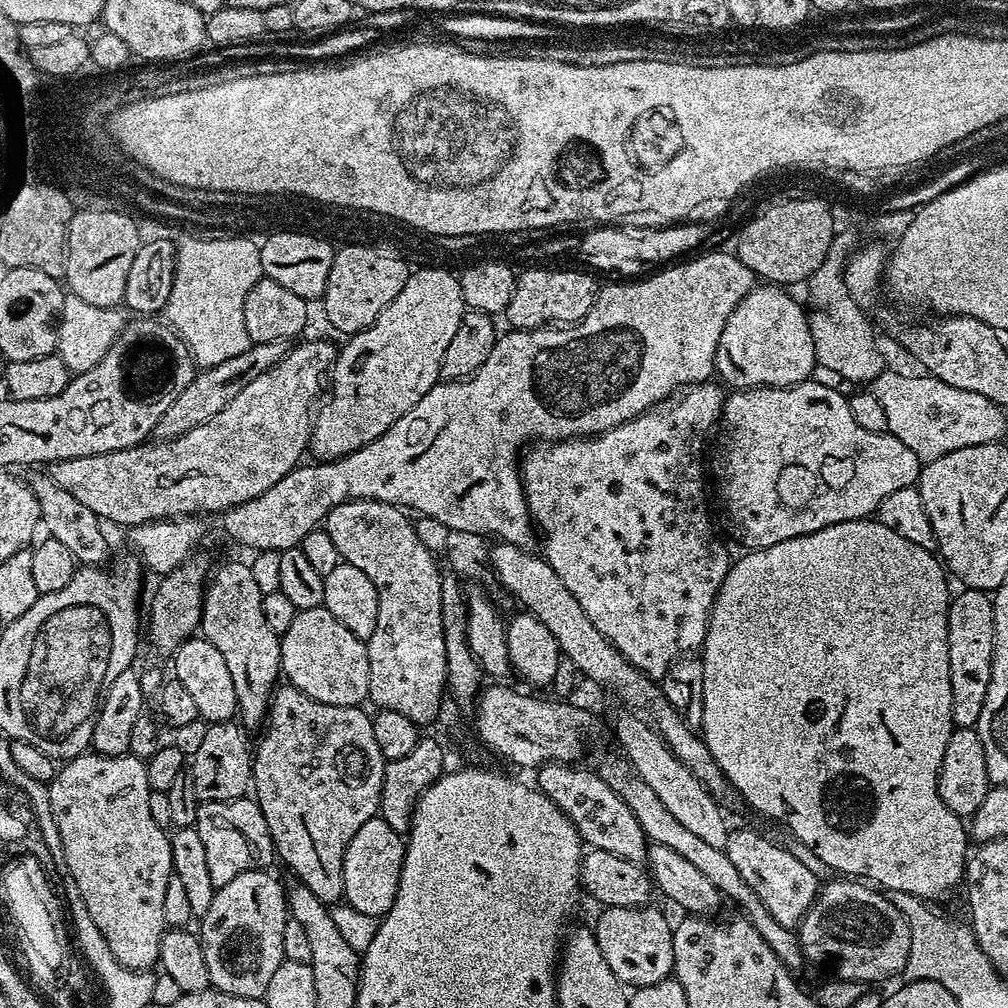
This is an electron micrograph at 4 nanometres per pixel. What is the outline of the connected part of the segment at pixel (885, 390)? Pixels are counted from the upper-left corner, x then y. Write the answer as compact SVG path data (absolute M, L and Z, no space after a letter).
M886 370L878 374L870 390L886 414L886 426L898 442L902 442L914 454L918 454L921 465L934 462L954 450L962 450L975 444L995 444L1003 441L1005 409L974 394L970 390L958 390L958 386L946 386L938 378L927 374L907 376L904 372Z

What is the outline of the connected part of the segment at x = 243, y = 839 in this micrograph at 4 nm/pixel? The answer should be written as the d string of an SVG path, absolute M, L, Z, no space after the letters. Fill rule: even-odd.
M255 799L205 800L198 810L194 827L206 849L210 882L216 889L226 886L226 882L238 878L238 874L248 872L252 868L267 869L268 863L274 860L270 830Z

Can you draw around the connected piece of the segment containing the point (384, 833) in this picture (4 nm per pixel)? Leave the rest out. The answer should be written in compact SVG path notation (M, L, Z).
M379 814L362 822L358 834L354 834L354 838L350 838L350 846L346 846L344 900L349 906L377 918L388 913L398 894L405 847L405 837L393 830Z

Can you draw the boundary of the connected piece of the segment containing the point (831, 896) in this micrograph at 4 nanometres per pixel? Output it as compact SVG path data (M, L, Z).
M837 878L821 887L819 896L802 918L798 929L800 949L809 957L821 956L835 975L842 980L858 980L865 986L872 986L875 980L899 977L906 966L910 953L910 926L906 917L899 912L893 902L888 902L883 891L869 886L856 878Z

